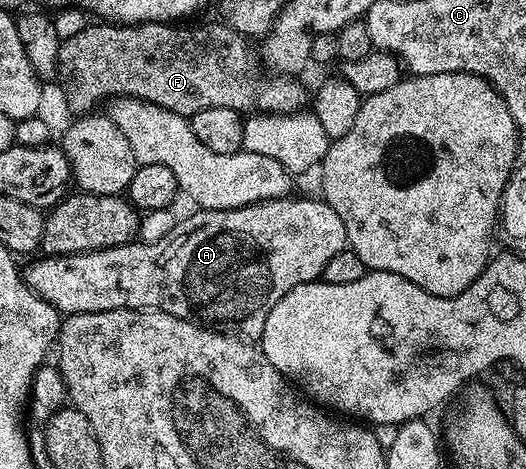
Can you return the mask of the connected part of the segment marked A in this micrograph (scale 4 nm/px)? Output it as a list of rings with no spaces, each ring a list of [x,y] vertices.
[[[283,198],[281,200],[264,200],[260,204],[249,204],[243,208],[229,208],[228,210],[194,210],[187,220],[182,220],[167,236],[154,240],[151,244],[138,244],[131,242],[121,244],[115,248],[105,248],[95,252],[77,252],[71,256],[47,256],[24,268],[24,279],[26,285],[44,302],[48,302],[60,314],[73,314],[76,312],[103,312],[104,310],[120,310],[121,308],[141,308],[156,312],[167,312],[184,322],[199,324],[201,328],[211,328],[214,332],[225,332],[243,338],[261,337],[264,330],[264,322],[268,322],[268,314],[272,314],[272,306],[288,294],[298,284],[310,284],[319,279],[328,266],[328,262],[335,254],[340,254],[347,247],[346,231],[344,222],[336,215],[336,210],[328,206],[325,200],[294,200],[295,198]]]

